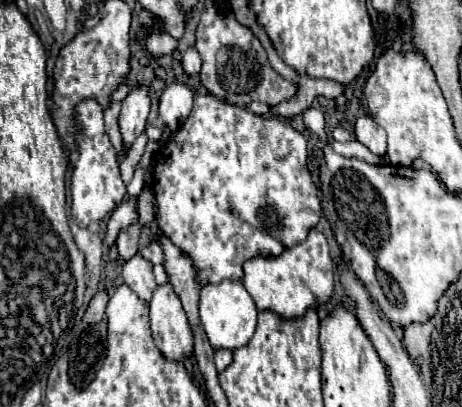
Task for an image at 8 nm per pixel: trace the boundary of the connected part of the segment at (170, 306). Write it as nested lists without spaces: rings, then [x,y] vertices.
[[[162,284],[156,288],[150,300],[150,324],[154,342],[168,360],[178,362],[192,356],[192,330],[188,326],[182,304],[172,292],[170,284]]]

